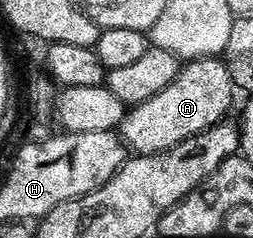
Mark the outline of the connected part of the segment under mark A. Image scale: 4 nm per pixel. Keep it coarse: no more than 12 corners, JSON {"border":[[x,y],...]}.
{"border":[[191,60],[160,95],[131,108],[120,136],[163,153],[227,120],[225,60]]}

